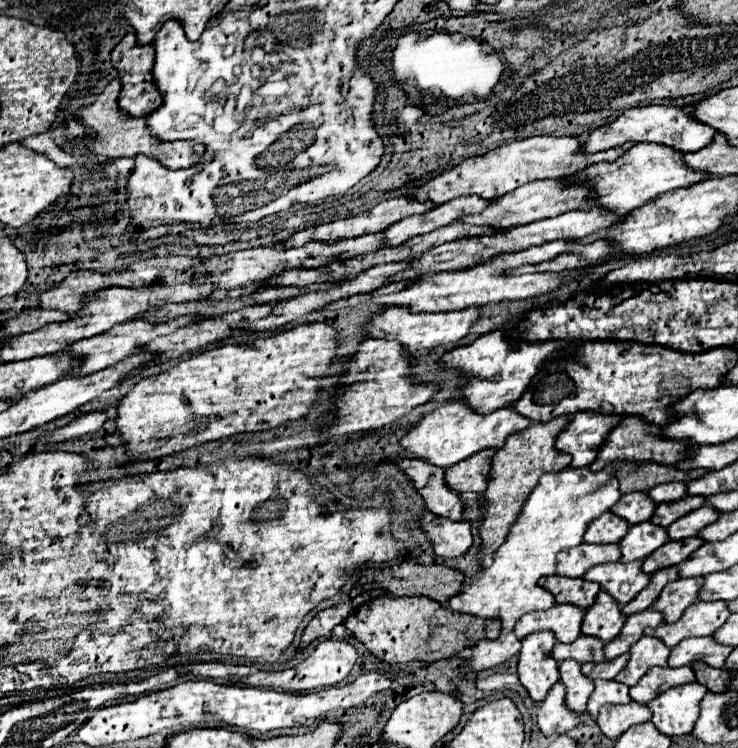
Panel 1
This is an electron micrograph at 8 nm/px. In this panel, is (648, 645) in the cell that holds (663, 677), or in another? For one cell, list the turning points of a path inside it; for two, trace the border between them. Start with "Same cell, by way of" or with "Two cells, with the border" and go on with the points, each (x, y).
Two cells, with the border (630, 687), (635, 686), (651, 668), (667, 667), (668, 665)

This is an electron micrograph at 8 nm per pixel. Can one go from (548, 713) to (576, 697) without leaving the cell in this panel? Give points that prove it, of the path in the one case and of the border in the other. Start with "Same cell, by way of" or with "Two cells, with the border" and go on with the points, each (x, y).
Two cells, with the border (559, 681), (563, 683), (566, 690), (565, 706), (580, 715), (588, 713)

